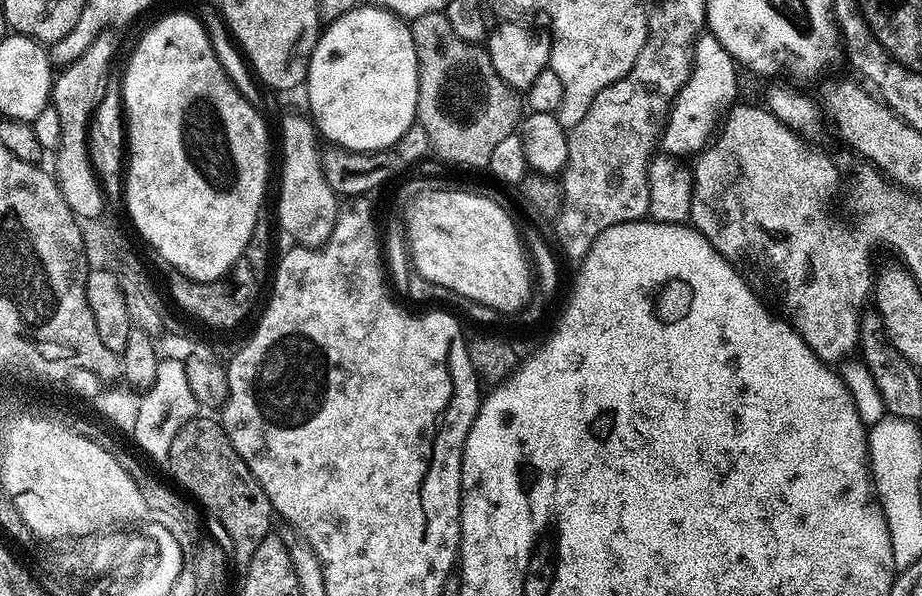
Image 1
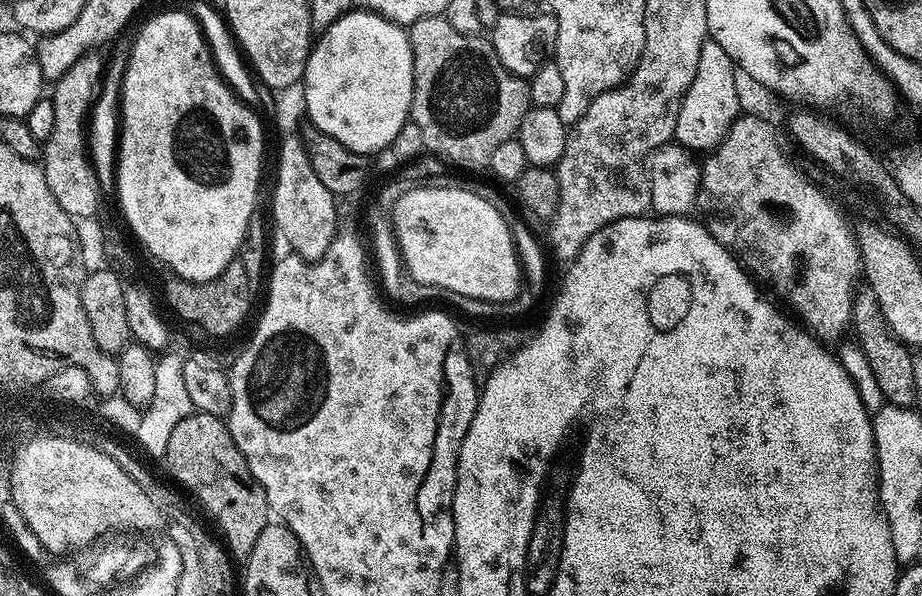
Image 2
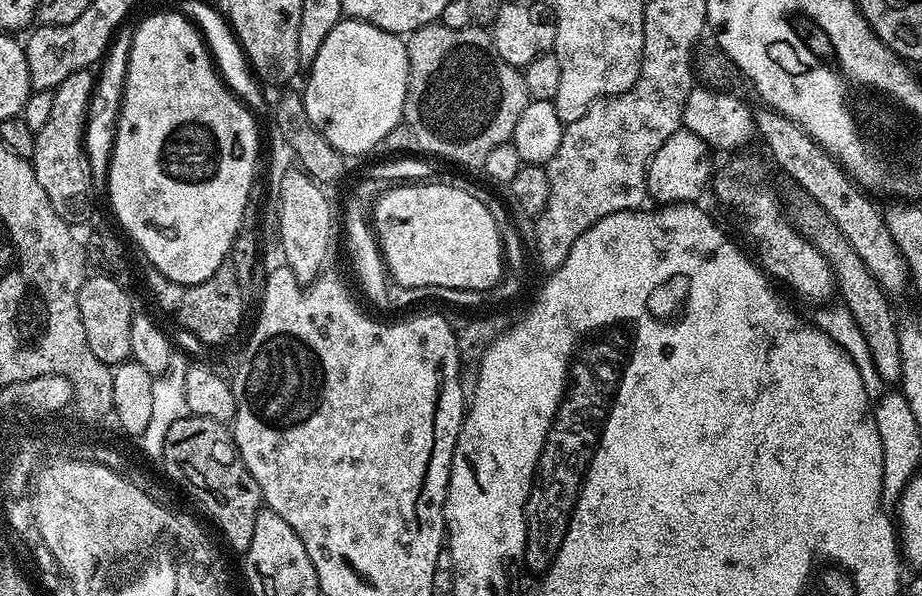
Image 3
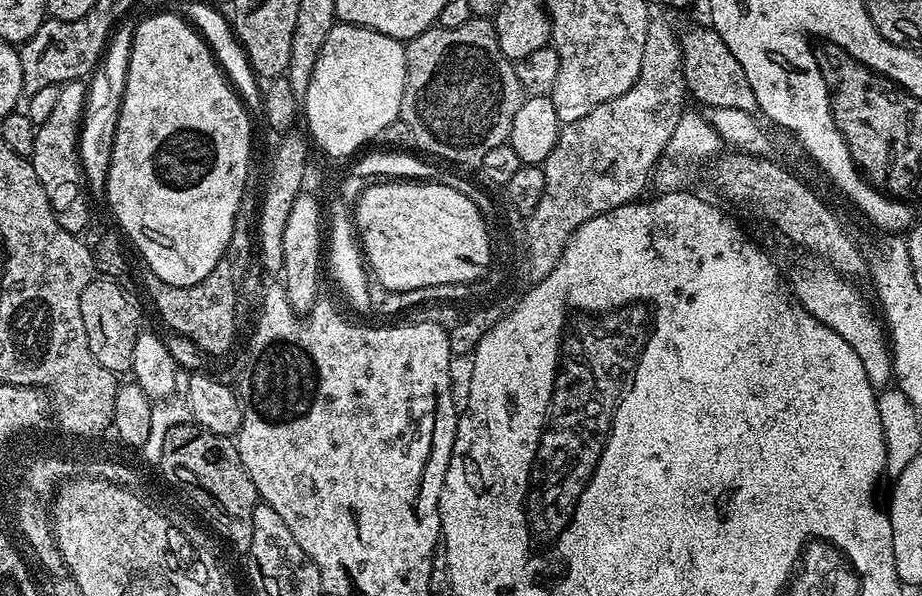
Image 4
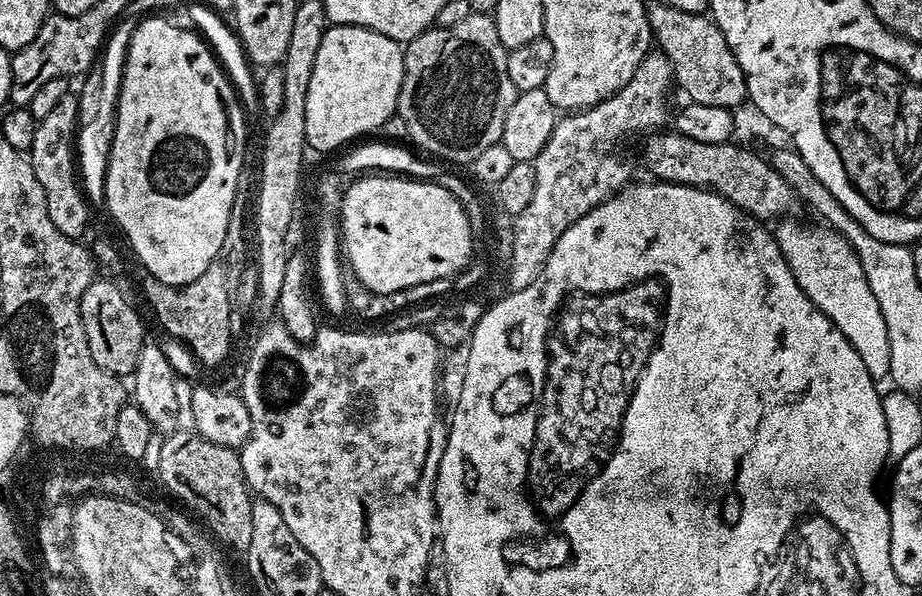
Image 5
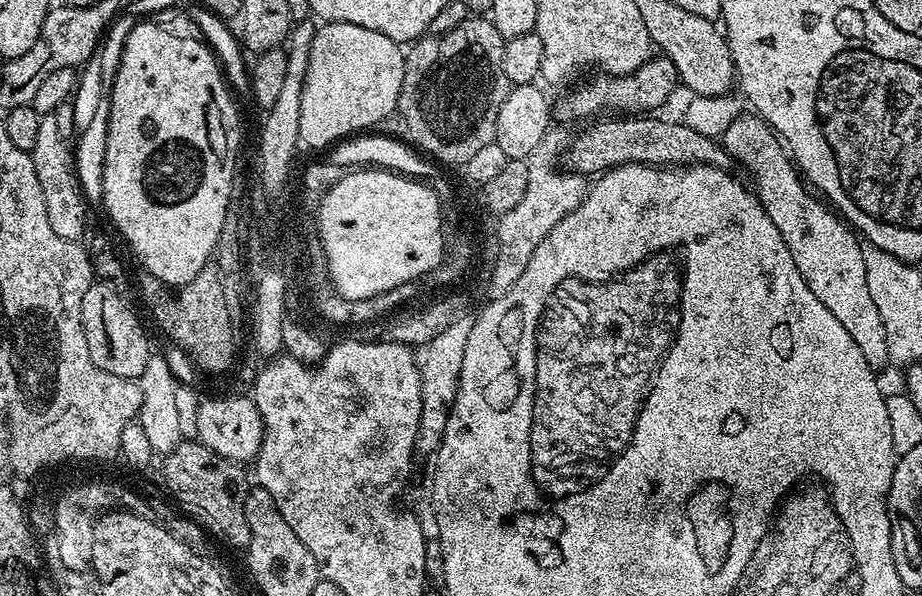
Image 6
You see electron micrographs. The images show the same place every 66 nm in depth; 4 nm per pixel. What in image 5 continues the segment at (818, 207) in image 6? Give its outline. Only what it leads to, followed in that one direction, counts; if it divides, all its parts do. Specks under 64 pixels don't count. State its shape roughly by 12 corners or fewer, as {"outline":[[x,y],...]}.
{"outline":[[784,218],[798,286],[887,381],[890,334],[866,270],[833,228]]}

